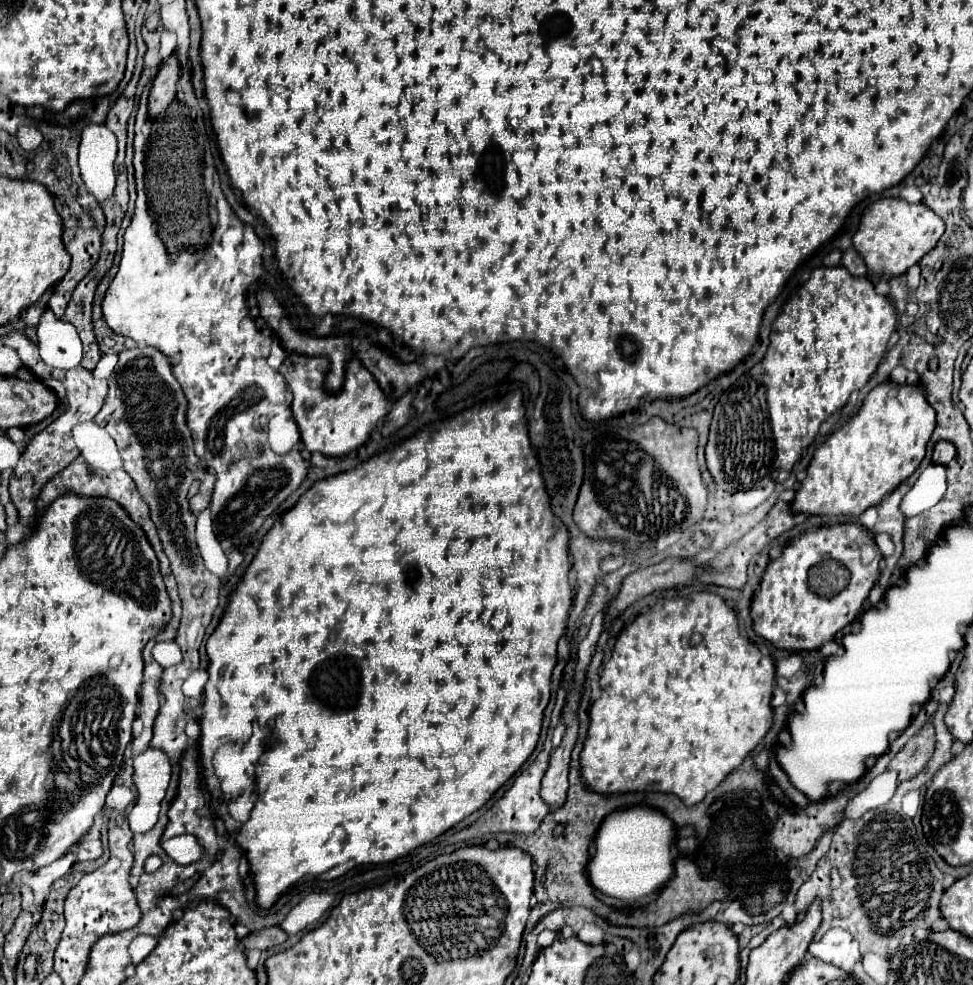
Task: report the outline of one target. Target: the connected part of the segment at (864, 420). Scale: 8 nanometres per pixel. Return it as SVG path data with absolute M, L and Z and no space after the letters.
M885 381L877 385L865 397L859 413L815 451L807 467L807 477L791 503L793 511L811 515L861 515L919 467L933 429L935 409L929 405L921 383L897 385Z

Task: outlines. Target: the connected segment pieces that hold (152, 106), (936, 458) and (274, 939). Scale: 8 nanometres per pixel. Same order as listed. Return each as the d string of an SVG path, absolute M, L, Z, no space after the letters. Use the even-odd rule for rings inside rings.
M169 55L165 63L161 65L151 93L149 93L149 115L157 117L167 109L167 105L175 97L175 87L177 87L177 57Z
M939 441L939 443L935 445L935 451L933 451L933 463L947 465L955 455L957 455L957 449L955 449L953 443L949 443L949 441Z
M267 927L255 933L249 933L247 937L241 939L245 949L269 949L287 939L287 933L281 927Z

